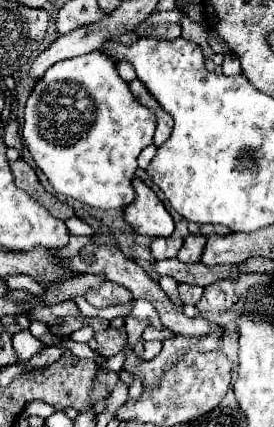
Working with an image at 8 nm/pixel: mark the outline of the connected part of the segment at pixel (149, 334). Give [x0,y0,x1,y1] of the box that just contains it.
[142,327,174,341]

